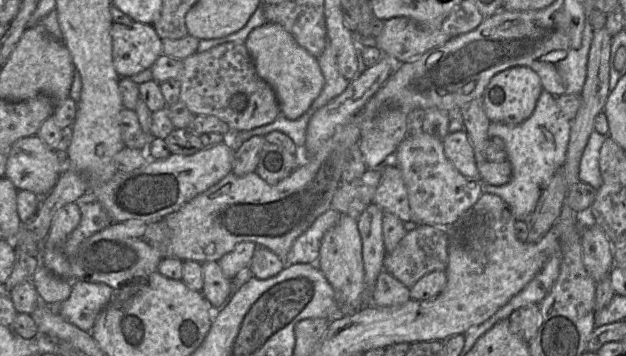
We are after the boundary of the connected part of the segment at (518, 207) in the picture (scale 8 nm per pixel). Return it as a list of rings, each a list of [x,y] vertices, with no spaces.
[[[543,91],[531,116],[517,125],[490,122],[489,138],[504,140],[507,161],[512,167],[511,180],[502,186],[483,184],[484,193],[502,198],[510,207],[516,220],[526,221],[534,212],[543,190],[564,165],[570,141],[572,122],[563,117],[556,97]]]

